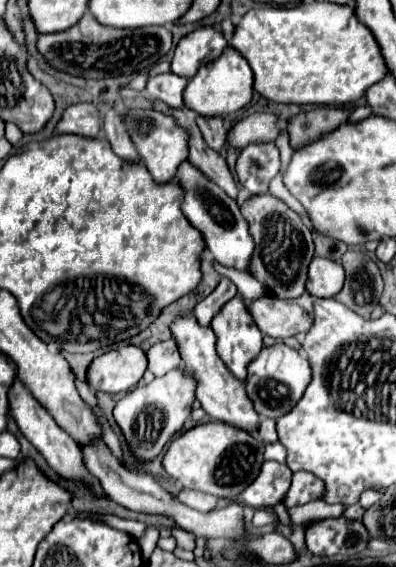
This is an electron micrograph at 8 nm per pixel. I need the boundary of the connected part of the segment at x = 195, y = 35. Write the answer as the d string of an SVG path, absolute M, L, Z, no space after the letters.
M200 27L180 39L170 69L180 77L192 79L204 63L220 57L226 45L228 43L218 29Z

